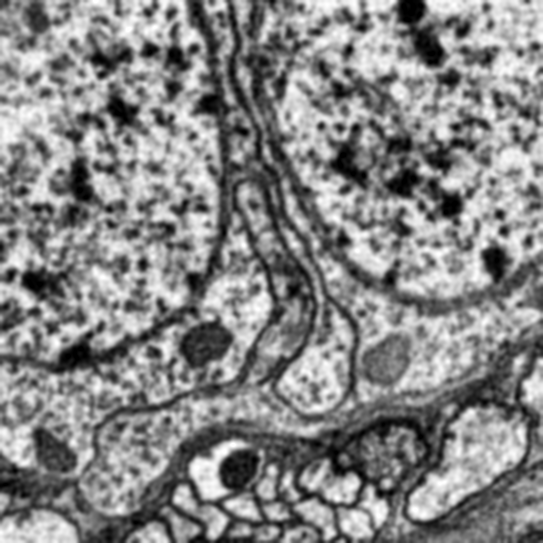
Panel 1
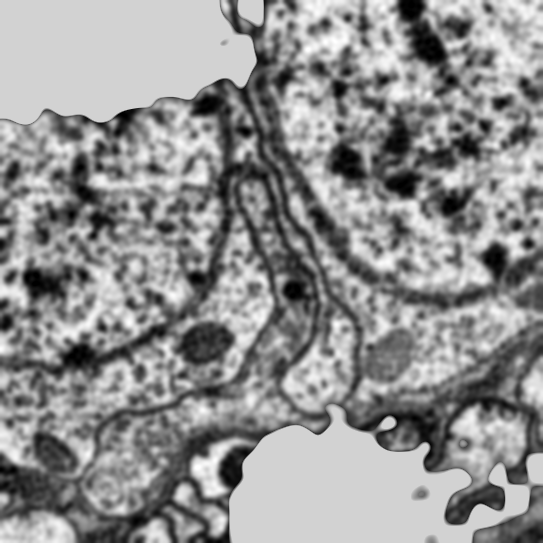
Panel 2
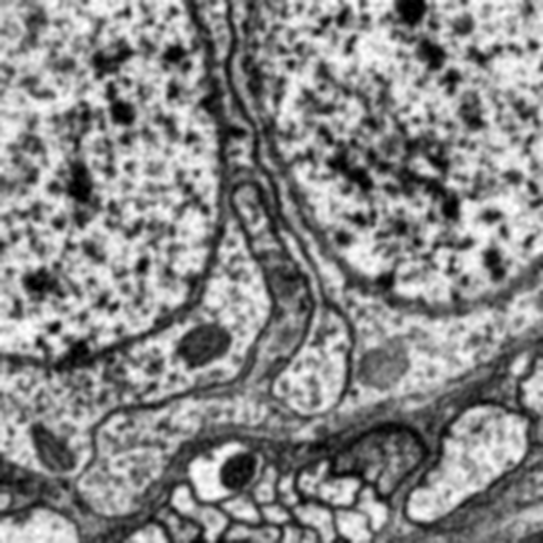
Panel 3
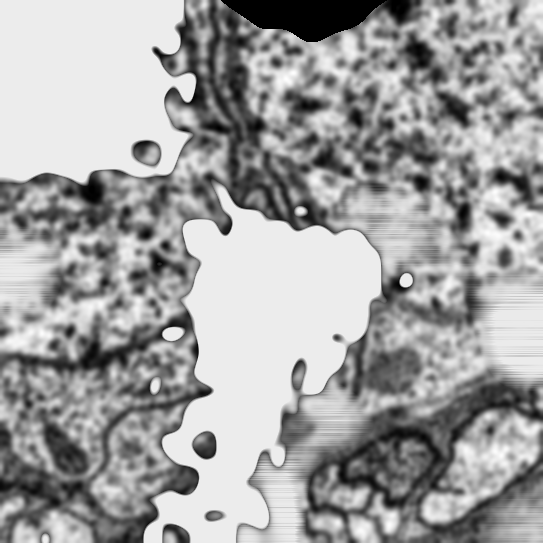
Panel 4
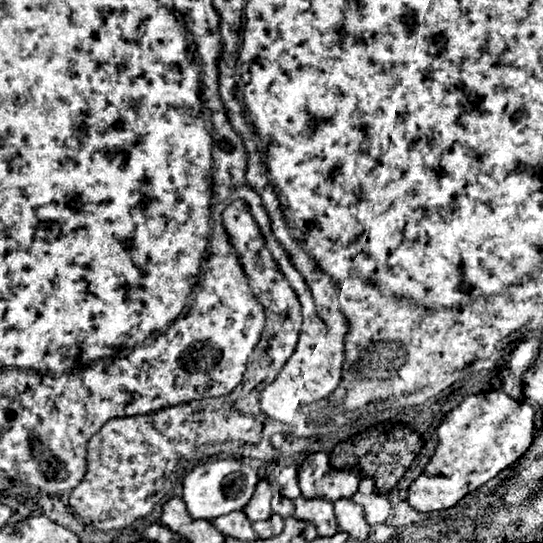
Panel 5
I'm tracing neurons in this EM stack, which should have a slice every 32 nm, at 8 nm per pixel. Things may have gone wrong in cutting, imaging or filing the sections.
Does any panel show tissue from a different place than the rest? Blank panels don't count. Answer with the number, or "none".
none

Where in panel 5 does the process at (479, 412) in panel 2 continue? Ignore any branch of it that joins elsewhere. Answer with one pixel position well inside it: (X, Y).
(481, 437)

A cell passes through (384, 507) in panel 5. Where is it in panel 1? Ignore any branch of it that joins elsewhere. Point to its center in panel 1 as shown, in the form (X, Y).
(372, 502)

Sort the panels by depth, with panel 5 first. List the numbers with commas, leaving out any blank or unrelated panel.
5, 4, 3, 1, 2

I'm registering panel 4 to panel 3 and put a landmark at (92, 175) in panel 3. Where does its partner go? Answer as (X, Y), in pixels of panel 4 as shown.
(106, 177)

